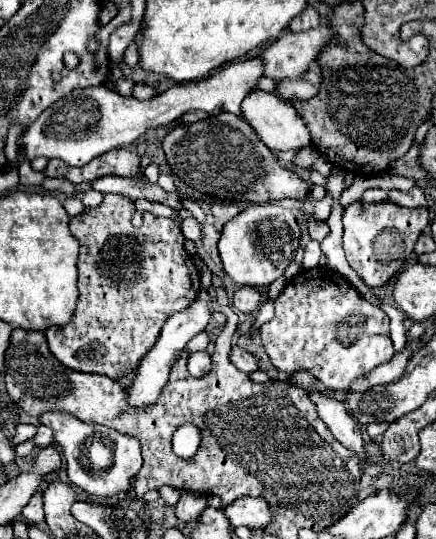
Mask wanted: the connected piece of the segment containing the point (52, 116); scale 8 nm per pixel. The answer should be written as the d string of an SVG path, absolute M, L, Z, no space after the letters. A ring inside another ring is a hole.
M261 57L229 63L227 67L223 67L221 71L217 71L207 79L173 85L161 95L147 101L139 101L135 97L123 97L105 85L97 85L89 89L73 89L69 95L61 97L49 109L45 109L33 125L29 125L29 129L19 139L19 151L27 159L35 159L35 157L63 159L73 167L81 167L89 163L93 157L99 157L111 149L119 149L133 143L149 127L167 125L191 109L201 109L207 111L209 115L229 111L243 117L239 105L243 97L259 83L259 79L263 77L263 69L265 63Z

